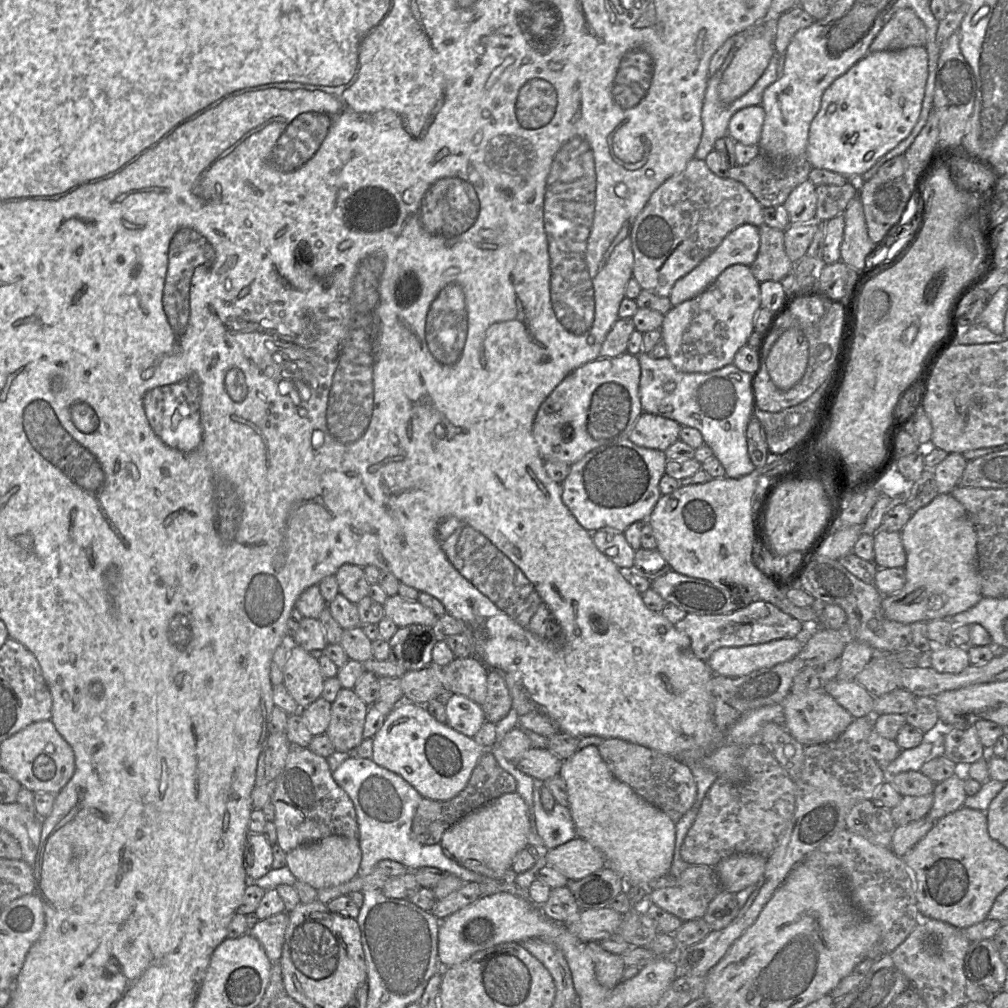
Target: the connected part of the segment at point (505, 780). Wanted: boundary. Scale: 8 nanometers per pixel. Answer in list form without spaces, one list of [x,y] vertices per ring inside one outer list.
[[[486,751],[473,769],[466,787],[450,800],[421,800],[413,818],[411,838],[422,845],[434,845],[441,841],[443,834],[465,815],[488,802],[517,790],[514,777],[505,771],[490,751]]]

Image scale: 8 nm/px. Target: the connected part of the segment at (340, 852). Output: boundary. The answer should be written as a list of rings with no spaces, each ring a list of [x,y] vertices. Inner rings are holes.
[[[329,836],[317,842],[299,846],[286,855],[286,866],[294,877],[319,890],[350,881],[358,875],[362,851],[358,838]]]

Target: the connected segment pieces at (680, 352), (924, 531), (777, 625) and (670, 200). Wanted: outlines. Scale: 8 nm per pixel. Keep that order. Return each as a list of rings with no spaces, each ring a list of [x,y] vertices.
[[[734,264],[725,269],[706,290],[686,300],[664,314],[660,327],[661,339],[667,350],[667,357],[673,365],[685,373],[709,373],[732,364],[739,348],[747,344],[754,331],[754,322],[761,307],[760,282],[754,277],[751,267]]]
[[[939,493],[931,502],[915,511],[900,535],[906,553],[906,581],[900,591],[883,597],[881,606],[887,619],[909,625],[917,621],[950,619],[980,601],[983,595],[978,572],[976,531],[964,506],[951,493]]]
[[[755,601],[730,614],[697,615],[687,613],[674,624],[686,634],[691,642],[691,651],[700,660],[707,661],[721,647],[742,647],[763,644],[778,639],[803,638],[805,624],[765,601]]]
[[[693,158],[679,174],[666,180],[651,195],[631,230],[634,256],[633,278],[642,289],[669,297],[676,281],[708,257],[734,229],[743,224],[764,225],[763,206],[741,182],[714,174],[705,160]]]

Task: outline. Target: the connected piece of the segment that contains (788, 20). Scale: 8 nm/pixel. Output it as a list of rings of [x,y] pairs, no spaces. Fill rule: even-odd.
[[[796,5],[789,11],[775,18],[774,48],[778,56],[782,56],[793,35],[800,29],[809,27],[815,19],[801,6]]]

